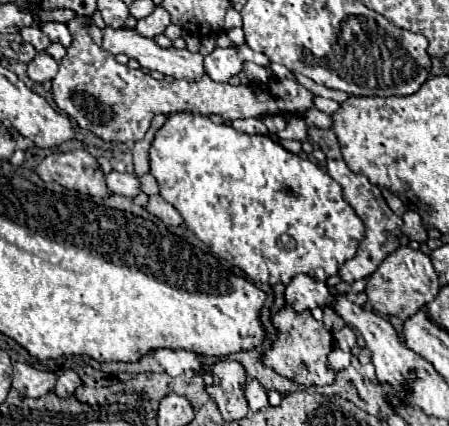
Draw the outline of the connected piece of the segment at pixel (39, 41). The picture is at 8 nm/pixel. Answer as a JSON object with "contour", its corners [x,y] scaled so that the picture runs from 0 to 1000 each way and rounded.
{"contour":[[[56,61],[56,66],[47,66],[42,80],[47,80],[51,99],[73,103],[82,122],[96,122],[96,117],[114,103],[114,94],[109,94],[109,89],[105,89],[87,66],[73,66],[73,61]]]}

